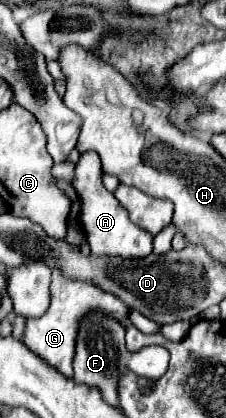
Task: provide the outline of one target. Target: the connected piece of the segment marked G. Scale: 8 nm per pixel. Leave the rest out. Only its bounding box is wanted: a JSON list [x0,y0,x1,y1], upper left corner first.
[21,268,129,376]

